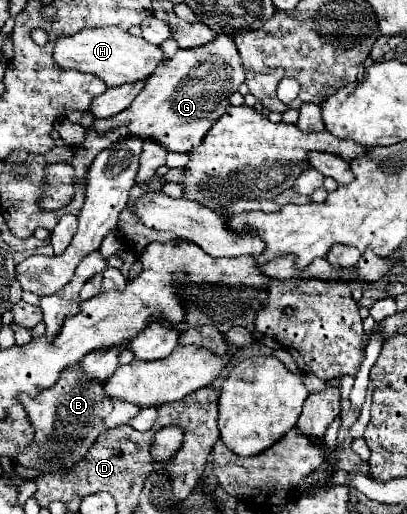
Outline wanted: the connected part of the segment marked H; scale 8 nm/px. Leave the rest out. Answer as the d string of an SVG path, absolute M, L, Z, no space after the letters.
M105 26L95 30L81 30L75 36L57 38L53 48L53 60L59 68L95 74L107 84L107 88L115 88L151 76L155 66L165 60L165 56L159 46L153 46L143 38L135 38L117 26Z

